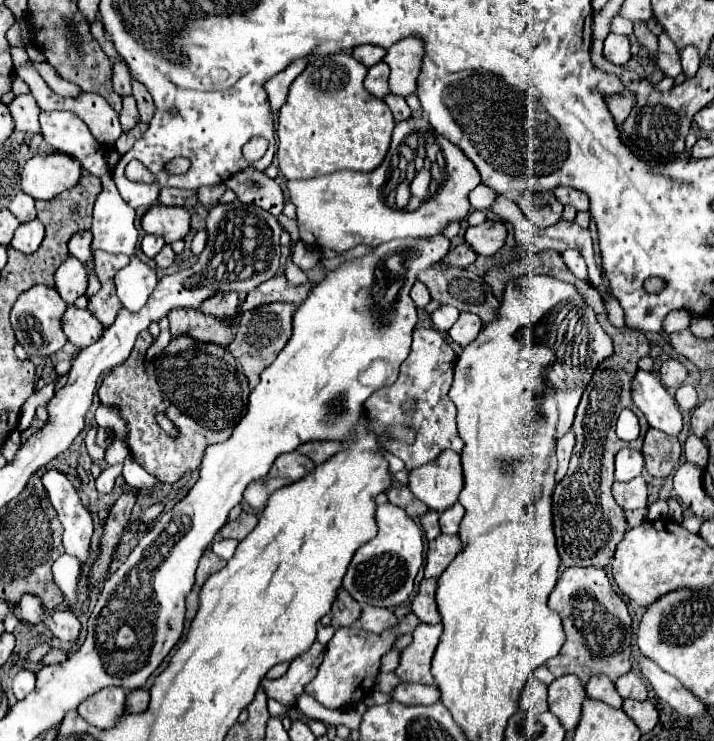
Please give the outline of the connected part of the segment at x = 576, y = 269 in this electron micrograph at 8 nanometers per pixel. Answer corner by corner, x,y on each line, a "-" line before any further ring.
566,250
562,254
562,258
575,276
589,282
585,260
577,250

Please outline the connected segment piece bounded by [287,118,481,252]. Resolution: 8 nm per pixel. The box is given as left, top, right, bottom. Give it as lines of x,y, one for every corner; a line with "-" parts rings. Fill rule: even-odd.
415,118
395,124
387,156
371,172
339,170
339,172
333,172
321,178
315,176
315,178
305,178
305,180
287,180
289,200
297,206
297,222
299,222
301,240
305,244
343,252
357,244
367,244
375,248
395,238
435,236
447,226
447,222
463,220
471,210
467,196
475,186
481,184
481,176
477,168
471,164
471,160
463,154
463,150
459,150
455,144
451,144
445,138
443,138
443,164
439,162
439,152
437,156
433,154
433,160
437,160
437,168
443,166
441,168
443,182
433,192
433,196
421,202
421,206
413,212
401,210
395,204
395,190
405,178
405,158
401,156
399,148
411,132
419,130
419,126
429,126
429,124
425,124
423,120
419,122

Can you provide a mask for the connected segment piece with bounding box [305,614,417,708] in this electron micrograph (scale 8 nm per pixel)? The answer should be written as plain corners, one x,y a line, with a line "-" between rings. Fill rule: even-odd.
409,614
397,626
387,628
381,634
371,634
371,632
365,632
355,626
337,628
335,636
327,644
325,660
319,666
317,676
305,686
305,692
327,708
343,708
347,704
361,702
375,684
375,676
379,674
381,656
391,650
391,632
393,632
393,642
395,642
399,636
413,632
415,626
417,626
417,618
415,618
415,614

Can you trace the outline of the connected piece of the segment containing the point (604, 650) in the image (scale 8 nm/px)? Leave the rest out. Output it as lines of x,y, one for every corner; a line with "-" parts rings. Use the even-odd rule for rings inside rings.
567,568
559,580
557,586
553,588
549,596
549,606
559,612
563,620
563,628
567,634
567,640
561,648
561,652
547,662
547,668
551,670
553,676
565,676
565,674
575,674
583,684
595,674
605,674
609,680
617,680
619,676
627,674
631,670
631,646
633,646
633,622
629,616
629,610
625,602
613,592
609,578
603,570
599,568

